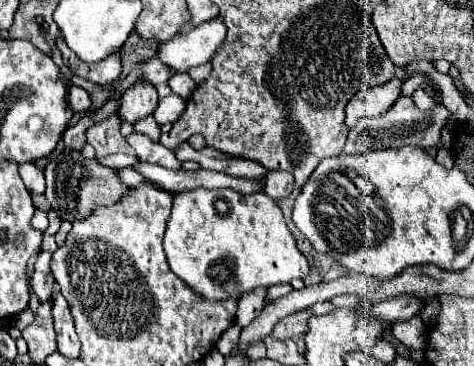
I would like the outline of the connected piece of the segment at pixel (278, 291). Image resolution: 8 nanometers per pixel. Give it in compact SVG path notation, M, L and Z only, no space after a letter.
M288 283L288 285L272 285L270 289L268 289L268 299L266 299L266 303L272 303L274 299L278 299L278 297L284 297L284 295L288 295L288 293L292 293L294 289L292 289L292 285Z

